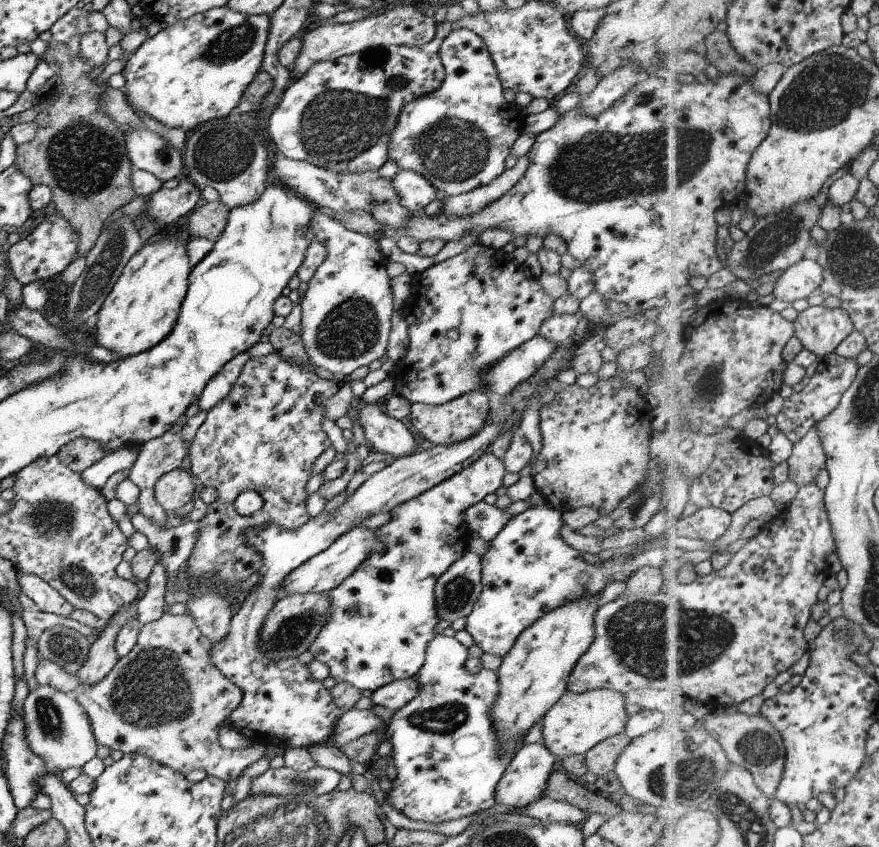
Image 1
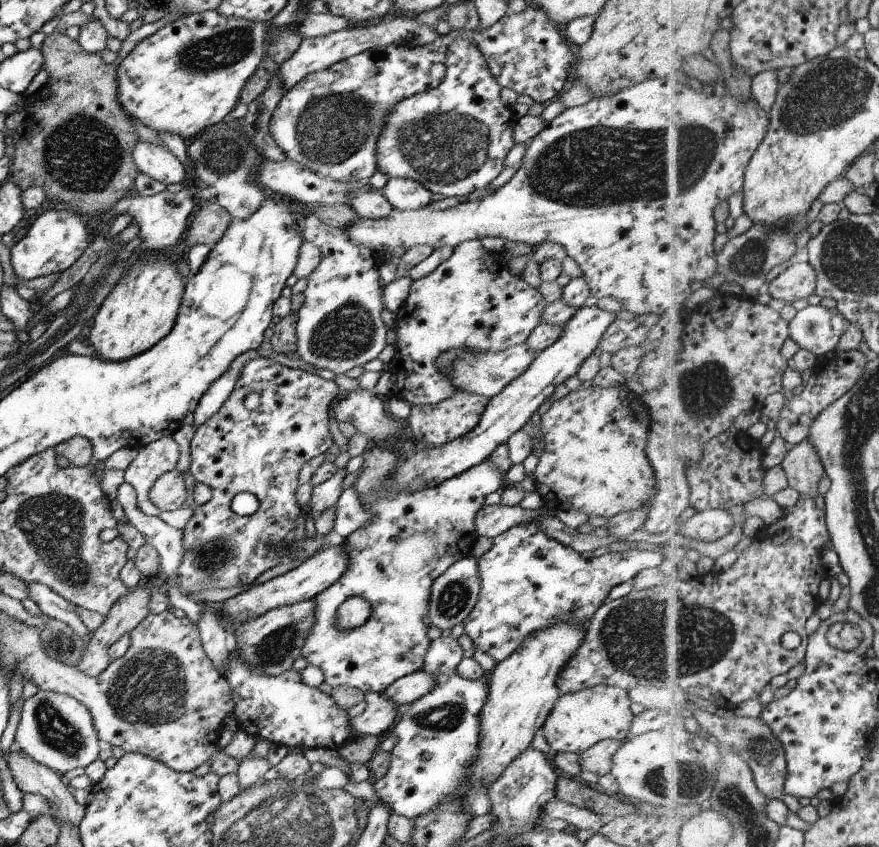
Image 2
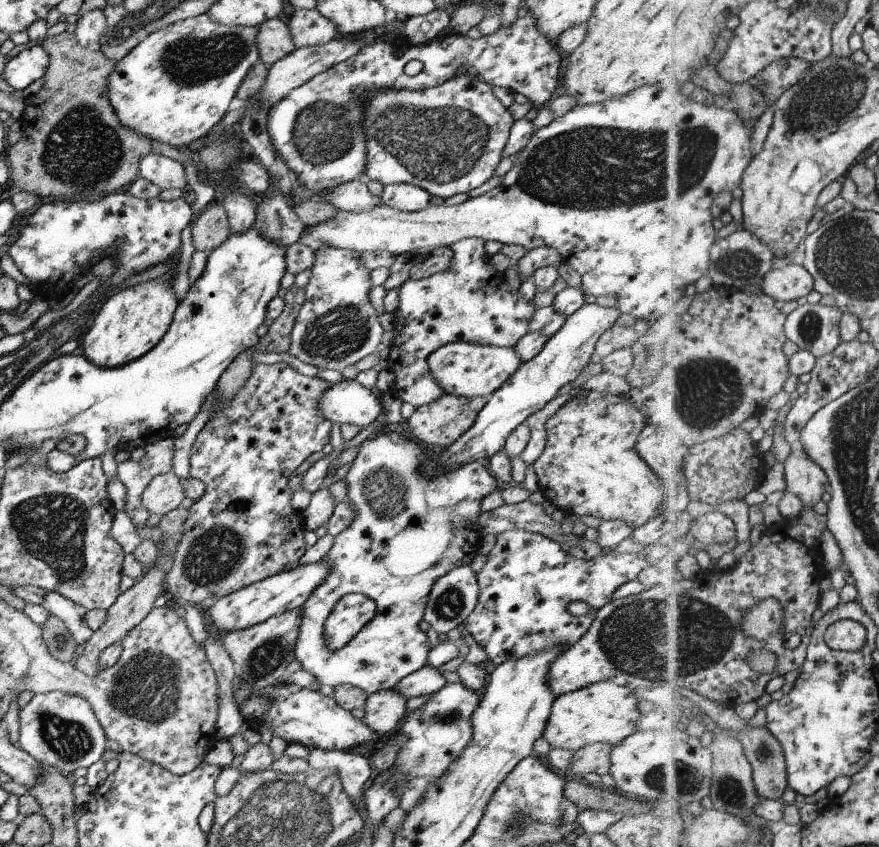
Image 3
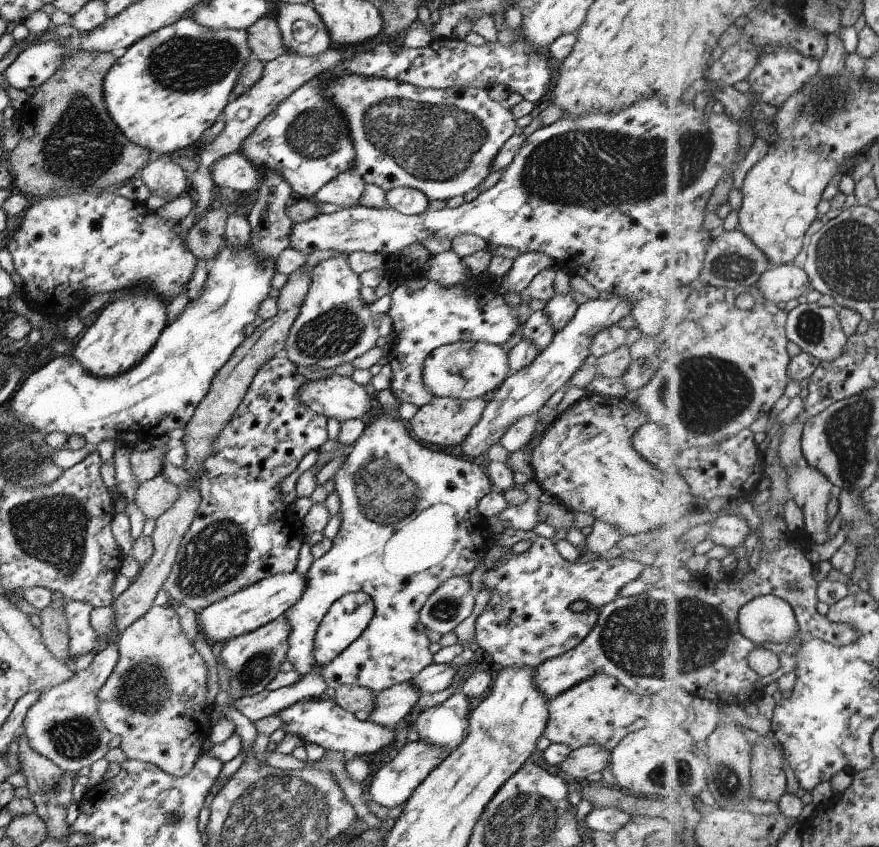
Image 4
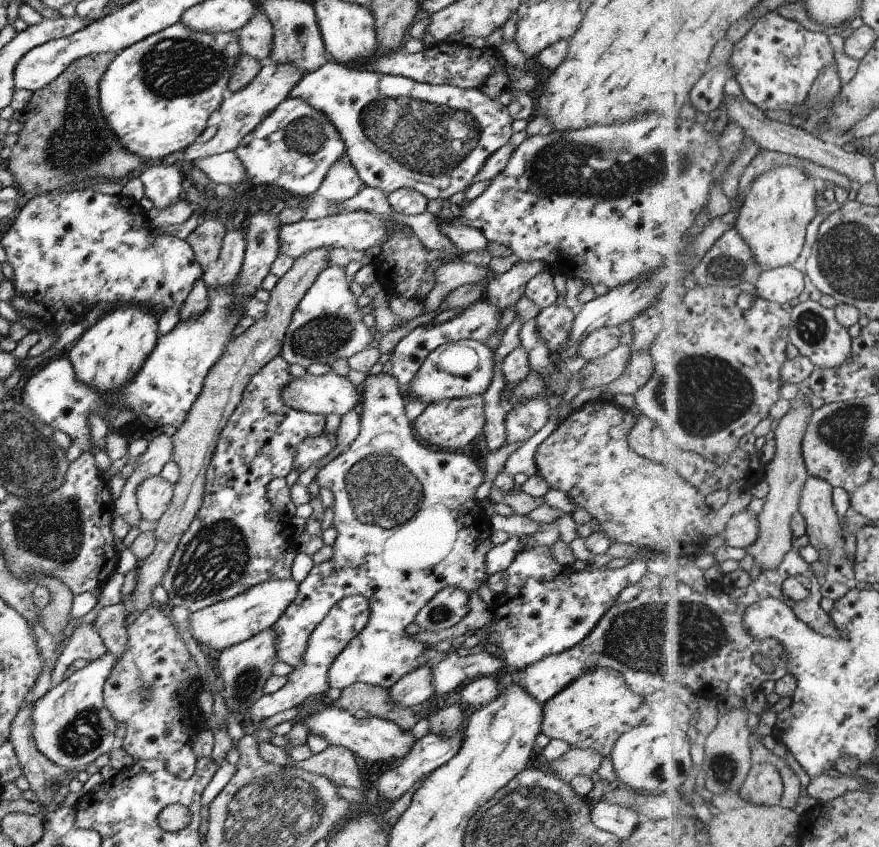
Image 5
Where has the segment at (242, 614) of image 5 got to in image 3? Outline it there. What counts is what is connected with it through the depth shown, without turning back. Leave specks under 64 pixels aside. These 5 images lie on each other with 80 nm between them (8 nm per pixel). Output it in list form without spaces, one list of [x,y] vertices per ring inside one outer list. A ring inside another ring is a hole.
[[[321,558],[313,564],[296,566],[291,570],[269,576],[261,581],[256,581],[236,592],[219,598],[209,606],[207,619],[211,622],[211,629],[223,635],[233,630],[244,630],[267,620],[271,616],[283,614],[284,611],[300,608],[301,604],[309,598],[309,594],[319,586],[329,574],[329,562]]]

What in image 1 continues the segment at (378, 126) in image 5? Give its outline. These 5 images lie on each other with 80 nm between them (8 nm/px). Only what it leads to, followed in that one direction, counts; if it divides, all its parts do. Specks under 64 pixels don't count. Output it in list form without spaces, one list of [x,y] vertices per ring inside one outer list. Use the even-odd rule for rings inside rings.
[[[469,27],[451,31],[441,42],[438,55],[444,68],[440,87],[429,94],[418,96],[407,102],[399,111],[394,129],[390,130],[387,151],[388,160],[393,160],[398,170],[409,170],[427,179],[435,191],[441,190],[448,197],[460,195],[486,185],[503,171],[503,162],[509,156],[509,149],[521,134],[526,114],[514,102],[507,102],[503,96],[502,83],[479,35]]]

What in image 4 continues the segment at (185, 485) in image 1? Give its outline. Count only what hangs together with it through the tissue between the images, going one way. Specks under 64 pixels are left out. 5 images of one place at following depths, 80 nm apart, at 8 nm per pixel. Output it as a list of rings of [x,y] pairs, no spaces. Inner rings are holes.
[[[162,474],[147,480],[135,490],[135,505],[145,519],[156,520],[166,512],[179,496],[179,488],[174,481],[169,481]]]

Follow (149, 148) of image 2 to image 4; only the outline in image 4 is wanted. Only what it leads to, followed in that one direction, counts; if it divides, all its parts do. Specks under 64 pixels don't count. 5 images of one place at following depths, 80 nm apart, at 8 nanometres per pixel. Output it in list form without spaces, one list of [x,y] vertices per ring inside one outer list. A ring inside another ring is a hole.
[[[152,156],[139,171],[139,179],[159,198],[180,197],[186,191],[189,177],[168,156]]]

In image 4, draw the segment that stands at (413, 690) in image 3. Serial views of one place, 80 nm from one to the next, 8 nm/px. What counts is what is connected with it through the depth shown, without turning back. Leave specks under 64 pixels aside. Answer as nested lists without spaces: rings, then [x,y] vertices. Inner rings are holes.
[[[429,664],[423,670],[417,672],[409,680],[411,686],[415,686],[422,693],[437,693],[445,690],[451,682],[453,676],[457,674],[459,667],[445,664]]]

